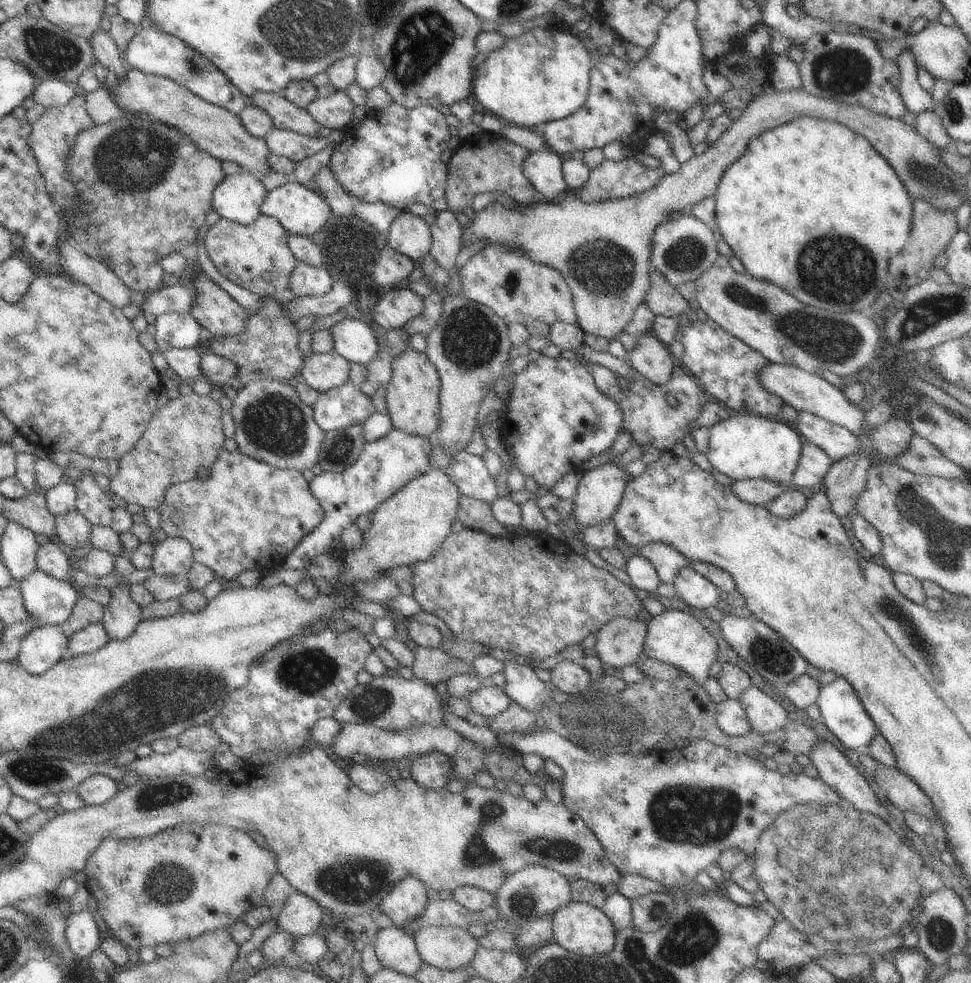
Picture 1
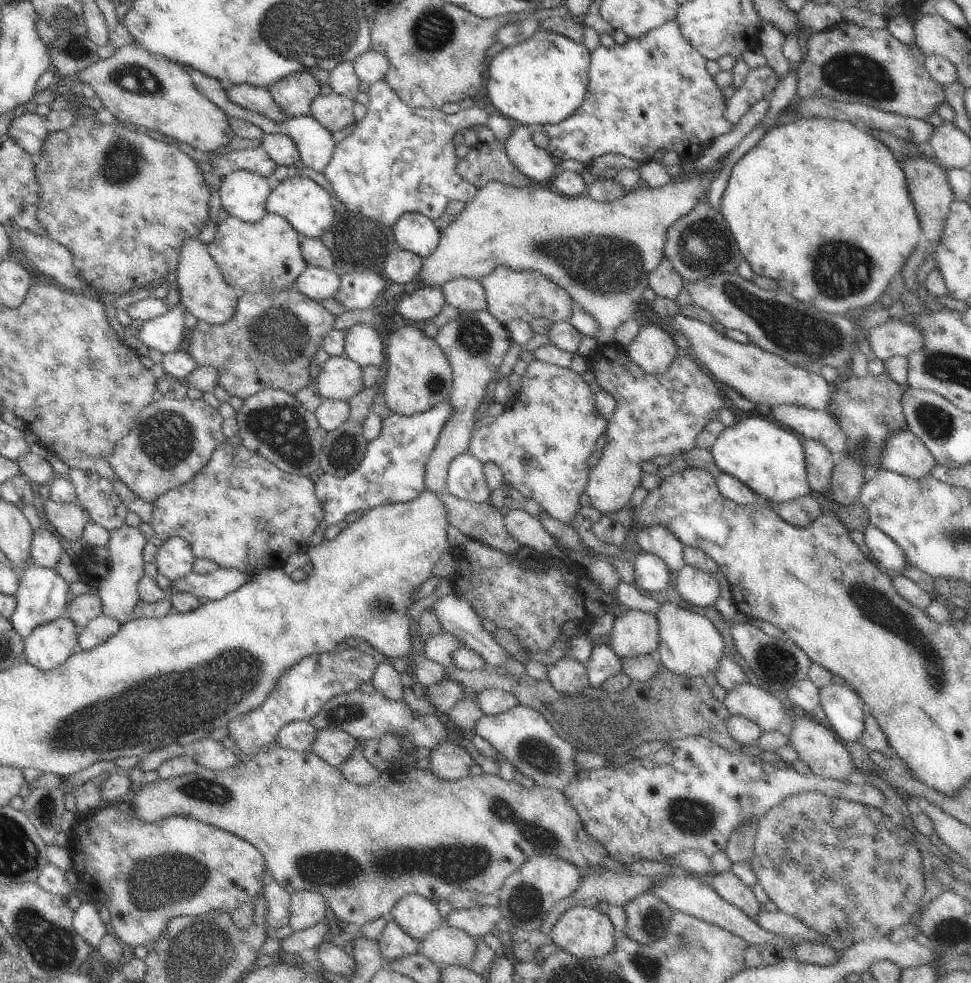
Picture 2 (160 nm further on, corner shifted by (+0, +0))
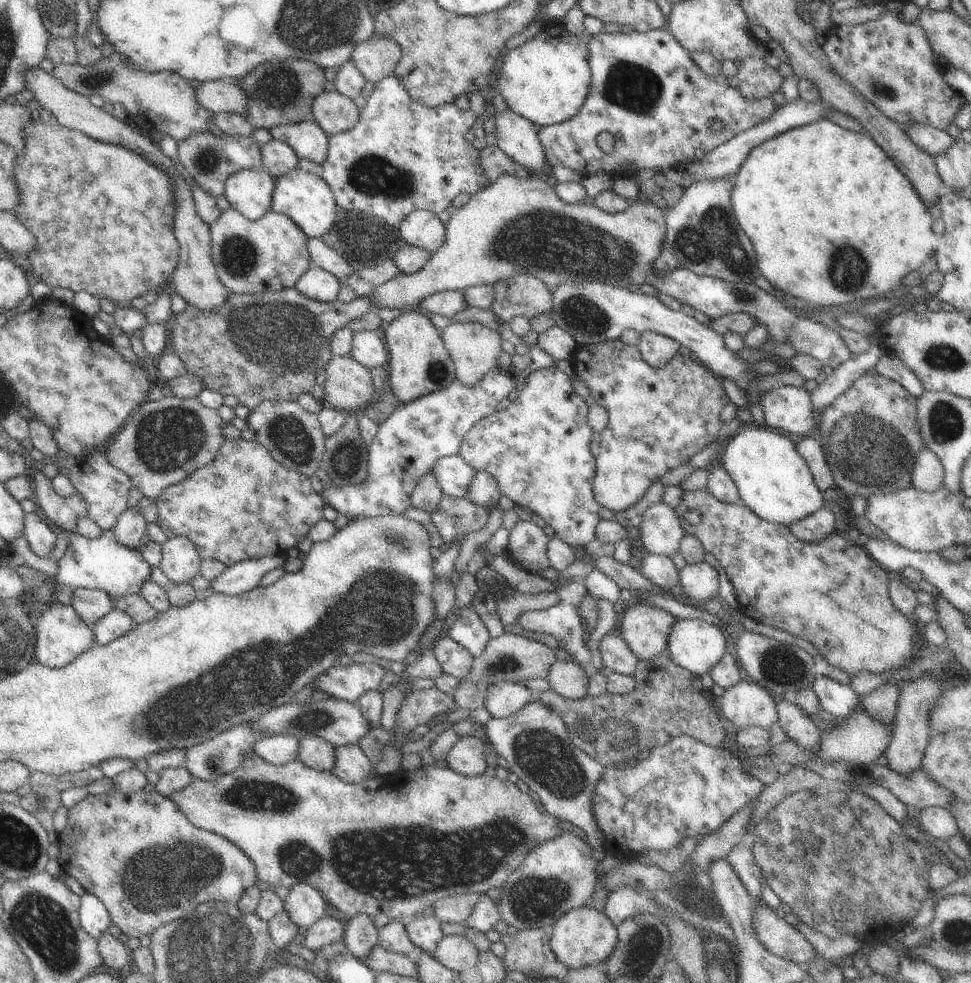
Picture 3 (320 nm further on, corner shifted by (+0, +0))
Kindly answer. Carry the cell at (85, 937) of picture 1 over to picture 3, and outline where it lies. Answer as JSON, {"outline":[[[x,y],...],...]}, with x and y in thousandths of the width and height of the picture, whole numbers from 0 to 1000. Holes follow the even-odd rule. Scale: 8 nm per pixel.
{"outline":[[[90,906],[83,913],[81,936],[83,944],[100,957],[111,949],[111,944],[116,939],[103,914]]]}

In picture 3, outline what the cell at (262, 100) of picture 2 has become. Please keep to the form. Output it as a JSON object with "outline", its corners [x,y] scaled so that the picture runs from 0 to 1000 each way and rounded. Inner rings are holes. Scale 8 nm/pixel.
{"outline":[[[229,81],[201,85],[202,104],[216,114],[235,114],[253,118],[255,116],[255,102],[253,94],[246,86],[241,87]]]}

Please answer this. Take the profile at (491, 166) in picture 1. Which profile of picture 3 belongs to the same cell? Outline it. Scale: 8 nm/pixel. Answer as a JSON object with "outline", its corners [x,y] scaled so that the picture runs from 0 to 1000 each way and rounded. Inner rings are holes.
{"outline":[[[506,148],[494,154],[493,171],[498,175],[498,181],[504,187],[509,186],[515,179],[531,179],[544,181],[544,172],[536,169],[524,161],[512,148]]]}

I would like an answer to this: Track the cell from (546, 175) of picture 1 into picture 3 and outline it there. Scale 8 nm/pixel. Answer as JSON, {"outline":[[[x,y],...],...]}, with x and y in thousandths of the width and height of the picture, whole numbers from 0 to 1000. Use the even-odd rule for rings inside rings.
{"outline":[[[506,112],[511,119],[511,148],[527,164],[550,177],[553,173],[561,173],[564,166],[560,151],[554,141],[554,129],[542,120],[525,112],[513,114]]]}

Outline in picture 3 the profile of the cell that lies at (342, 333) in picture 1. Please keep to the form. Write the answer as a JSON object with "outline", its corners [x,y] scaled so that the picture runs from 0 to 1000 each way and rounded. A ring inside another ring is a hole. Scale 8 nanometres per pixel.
{"outline":[[[388,337],[365,339],[359,361],[379,375],[396,373],[401,369],[401,358]]]}

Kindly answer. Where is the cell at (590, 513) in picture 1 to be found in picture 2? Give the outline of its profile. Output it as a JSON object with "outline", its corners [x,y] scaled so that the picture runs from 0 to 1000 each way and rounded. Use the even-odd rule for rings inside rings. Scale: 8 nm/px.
{"outline":[[[634,348],[615,350],[612,357],[601,362],[606,376],[612,381],[612,387],[630,401],[635,410],[634,418],[626,431],[622,443],[619,465],[612,476],[606,481],[606,491],[602,503],[609,510],[610,517],[620,524],[632,522],[645,517],[653,498],[660,493],[661,470],[674,468],[676,464],[698,463],[717,456],[717,447],[723,435],[738,426],[742,417],[750,412],[750,407],[739,392],[739,389],[710,359],[701,358],[684,380],[665,380],[657,374],[648,363],[645,354]]]}

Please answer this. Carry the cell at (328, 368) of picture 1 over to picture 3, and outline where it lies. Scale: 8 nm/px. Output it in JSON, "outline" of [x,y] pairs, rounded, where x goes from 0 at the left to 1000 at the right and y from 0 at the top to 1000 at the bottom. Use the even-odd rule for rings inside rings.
{"outline":[[[360,361],[343,362],[335,376],[333,409],[337,414],[372,421],[390,403],[383,393],[381,375]]]}

